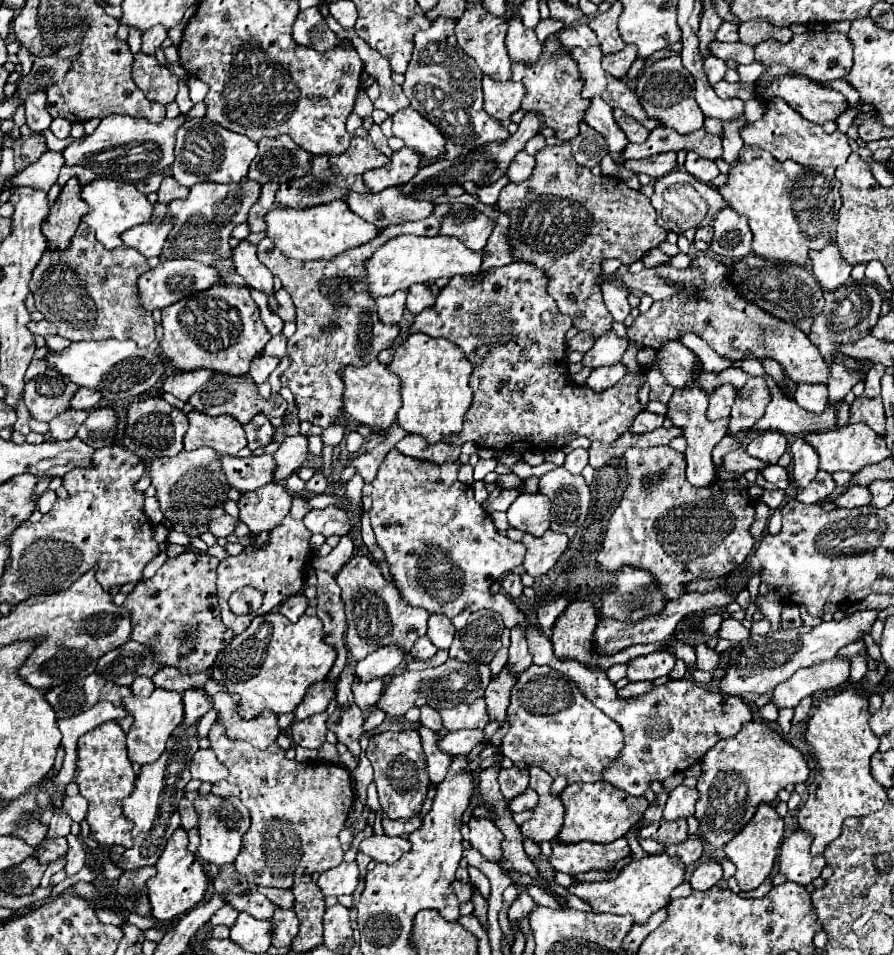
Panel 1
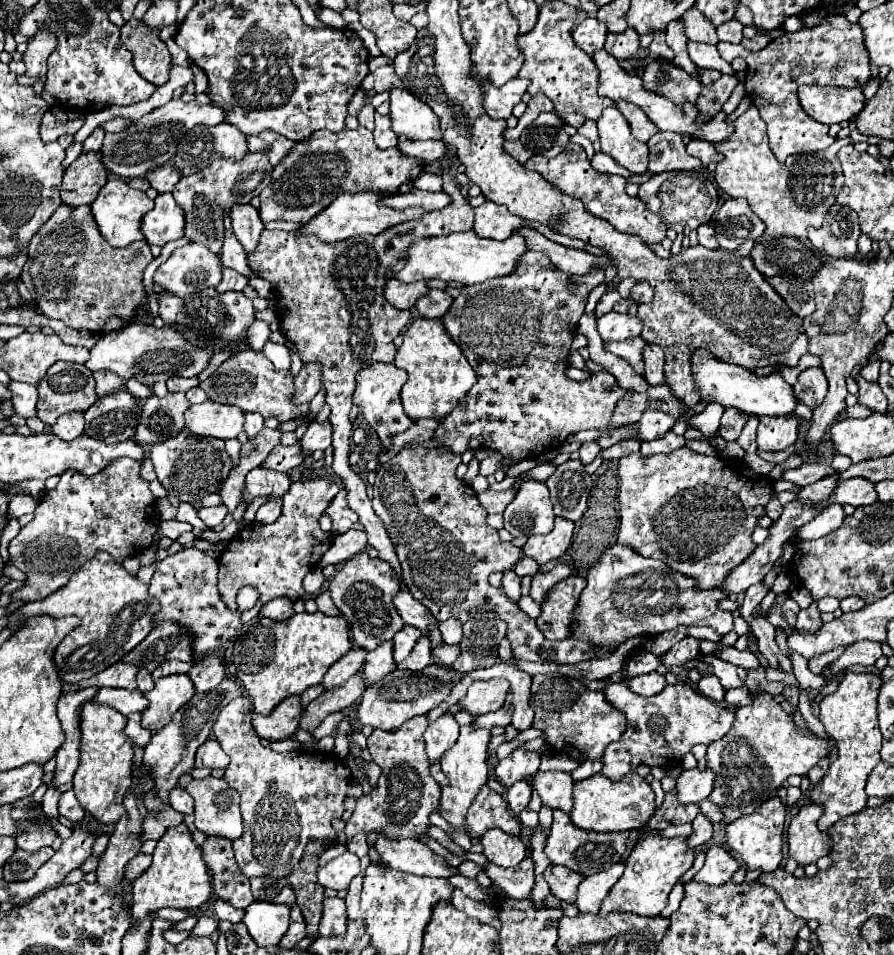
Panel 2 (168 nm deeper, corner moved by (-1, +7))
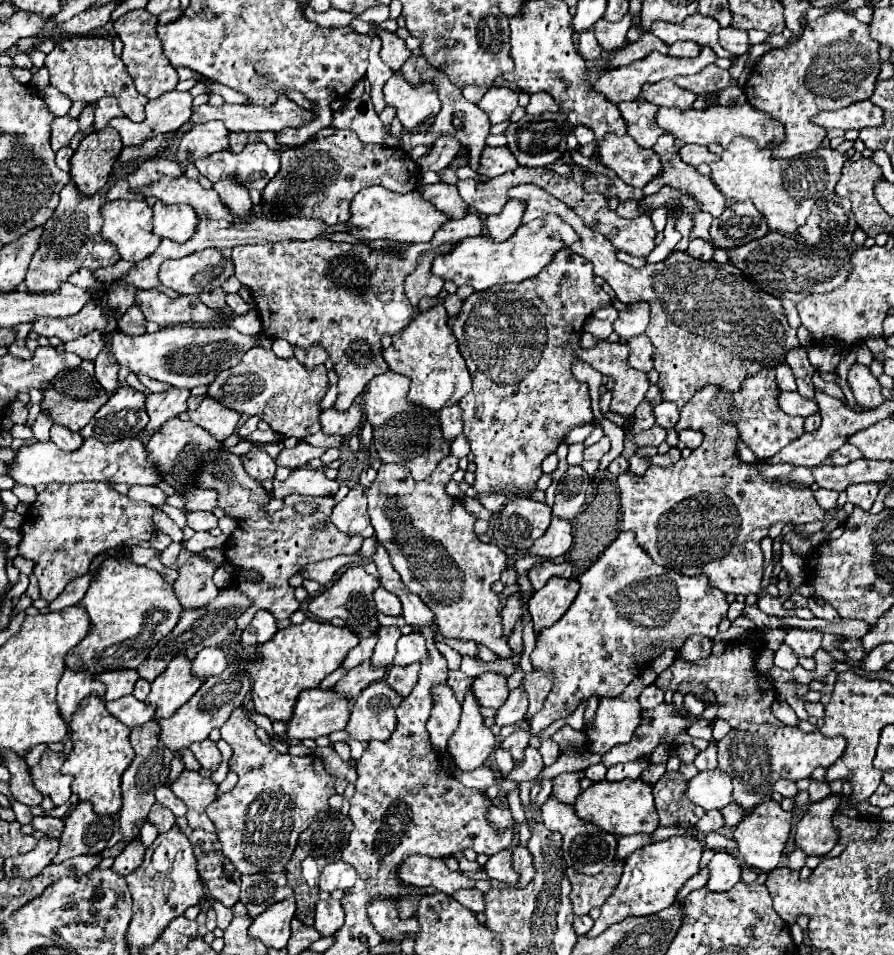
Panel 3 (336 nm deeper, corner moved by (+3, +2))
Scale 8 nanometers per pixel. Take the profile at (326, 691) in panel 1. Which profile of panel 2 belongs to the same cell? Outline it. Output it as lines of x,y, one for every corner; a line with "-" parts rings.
354,647
348,655
344,655
342,659
338,659
330,669
328,673
324,675
324,687
326,689
334,689
338,685
342,685
346,679
350,679
354,673
358,673
364,665
364,659
366,659
366,651
360,649
360,647

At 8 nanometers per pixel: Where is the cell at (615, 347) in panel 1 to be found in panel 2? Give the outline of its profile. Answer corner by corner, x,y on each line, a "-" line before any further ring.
610,311
598,319
598,333
604,341
624,341
642,333
640,317

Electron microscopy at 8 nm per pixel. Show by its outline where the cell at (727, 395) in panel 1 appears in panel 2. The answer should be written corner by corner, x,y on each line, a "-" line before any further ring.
712,403
700,415
694,415
690,419
690,425
694,429
700,429
700,433
704,433
706,437
716,437
722,413
724,413
724,407
720,403

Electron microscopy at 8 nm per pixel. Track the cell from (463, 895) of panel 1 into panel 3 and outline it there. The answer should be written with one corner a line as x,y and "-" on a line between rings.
464,888
464,890
458,890
454,892
454,898
466,906
468,910
472,912
482,912
484,910
484,894
478,892
476,888

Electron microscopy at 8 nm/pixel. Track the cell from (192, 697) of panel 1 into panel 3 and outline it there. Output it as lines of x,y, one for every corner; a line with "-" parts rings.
218,646
212,648
204,648
196,654
194,662
192,662
192,672
204,680
208,680
210,676
222,674
224,668
228,666
224,652

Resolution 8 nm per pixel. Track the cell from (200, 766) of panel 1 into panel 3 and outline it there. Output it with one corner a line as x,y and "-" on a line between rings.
204,740
204,742
196,742
196,746
190,748
196,756
196,760
202,764
202,768
208,768
208,770
218,770
220,764
222,764
222,754
220,750
216,748
216,744
212,740

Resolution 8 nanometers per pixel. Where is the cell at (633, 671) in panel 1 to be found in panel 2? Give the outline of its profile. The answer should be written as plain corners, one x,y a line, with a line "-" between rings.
684,637
680,643
676,643
668,653
662,655
662,663
666,667
674,667
674,665
686,665
690,661
694,661
700,655
700,645
698,639
694,637

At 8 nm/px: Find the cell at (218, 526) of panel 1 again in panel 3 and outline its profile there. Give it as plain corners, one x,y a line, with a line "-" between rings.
190,512
188,526
192,530
212,530
218,526
218,518
212,512

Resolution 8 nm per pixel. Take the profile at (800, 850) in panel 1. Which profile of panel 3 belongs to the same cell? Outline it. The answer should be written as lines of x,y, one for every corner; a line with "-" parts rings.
826,796
820,802
810,804
808,812
796,824
794,844
804,850
806,856
824,856
836,844
836,830
832,826
832,814
840,806
840,796

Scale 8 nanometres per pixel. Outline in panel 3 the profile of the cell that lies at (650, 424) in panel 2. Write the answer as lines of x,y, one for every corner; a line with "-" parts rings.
660,402
660,404
656,404
654,408
652,408
652,412
654,412
654,416
656,416
656,424
660,426
660,428
664,428
666,430
666,434
668,434
668,438
666,438
666,442
670,444
670,446
676,446
678,444
678,432
676,432
676,422
678,422
678,408
674,406
674,402

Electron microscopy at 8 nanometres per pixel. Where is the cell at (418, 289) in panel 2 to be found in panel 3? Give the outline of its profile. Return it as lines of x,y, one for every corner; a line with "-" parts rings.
452,244
440,246
440,250
434,250
432,254
424,254
424,258
420,258
418,268
412,274
408,274
408,278
404,280
404,290
406,290
406,296
408,296
412,306
418,306
420,298
434,298
440,294
444,280
434,278
434,274
430,272
430,264
438,252
450,250
450,248
452,248

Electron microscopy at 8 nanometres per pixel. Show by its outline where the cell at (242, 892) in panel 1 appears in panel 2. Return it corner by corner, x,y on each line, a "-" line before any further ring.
206,837
202,843
202,855
212,873
214,893
230,905
246,909
254,899
248,877
240,873
234,861
232,843
224,841
222,837

